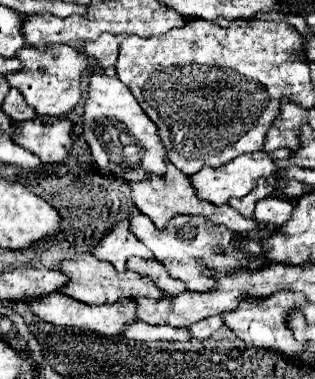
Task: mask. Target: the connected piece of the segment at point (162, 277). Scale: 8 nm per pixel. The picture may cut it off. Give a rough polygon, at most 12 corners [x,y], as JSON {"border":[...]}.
{"border":[[132,258],[128,270],[148,274],[158,288],[172,296],[186,290],[172,280],[158,260]]}

